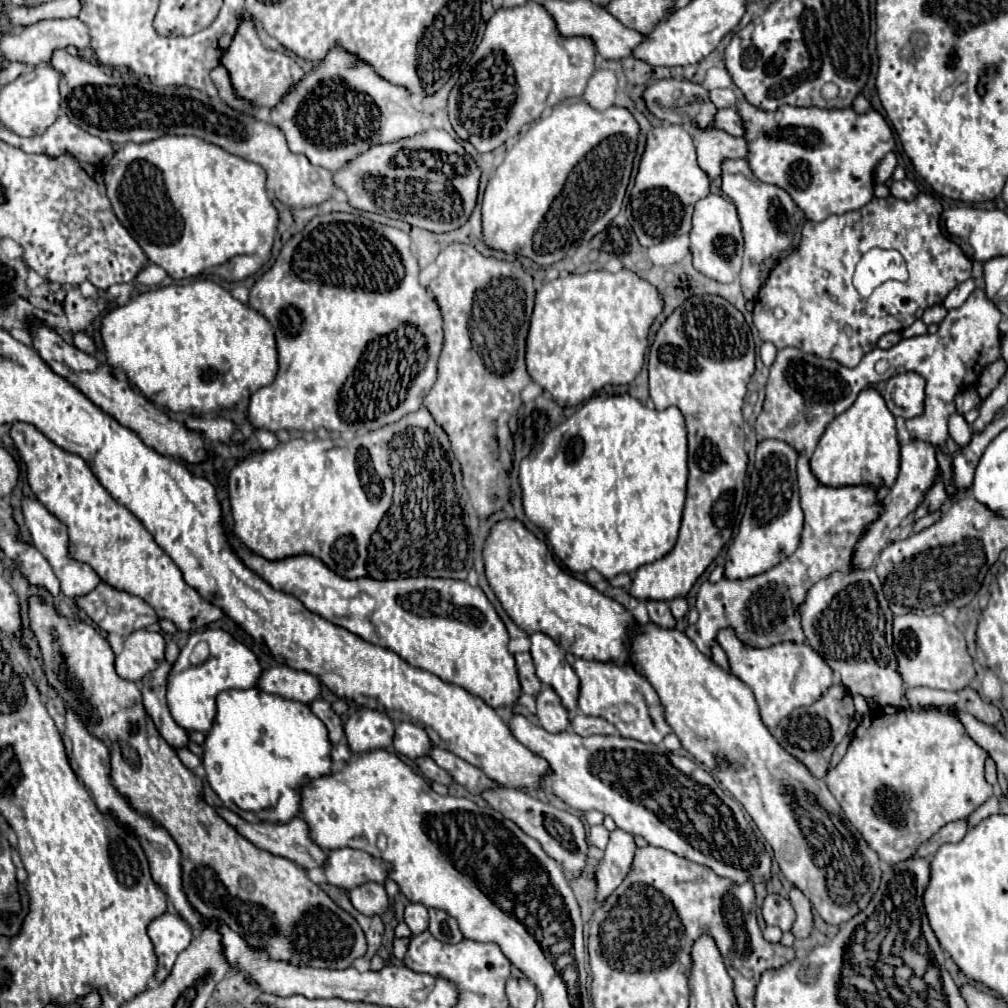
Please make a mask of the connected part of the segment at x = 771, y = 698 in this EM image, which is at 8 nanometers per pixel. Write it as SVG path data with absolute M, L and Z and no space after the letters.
M733 628L721 630L717 642L727 652L731 672L753 690L761 720L767 728L775 728L779 720L789 716L795 708L813 704L833 682L831 668L807 643L785 642L775 644L773 648L749 648L749 644L741 644L741 640L733 636Z

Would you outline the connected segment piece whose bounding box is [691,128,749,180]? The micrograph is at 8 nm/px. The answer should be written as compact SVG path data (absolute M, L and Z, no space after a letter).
M691 128L691 134L697 146L699 166L711 180L721 176L719 164L723 162L723 158L745 158L749 154L749 144L745 138L729 136L719 128L709 130Z

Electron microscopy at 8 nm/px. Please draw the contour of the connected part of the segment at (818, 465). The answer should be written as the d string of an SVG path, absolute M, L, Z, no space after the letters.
M875 388L863 390L855 404L827 426L809 464L819 484L829 488L871 486L873 490L879 490L881 486L889 488L895 484L899 474L899 440L895 418Z

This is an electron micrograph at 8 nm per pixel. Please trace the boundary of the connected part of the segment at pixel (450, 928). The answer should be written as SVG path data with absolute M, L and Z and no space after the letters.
M431 908L429 910L429 932L441 940L441 942L447 942L447 944L457 944L463 940L463 934L459 930L459 924L457 920L453 920L445 910L435 910Z

